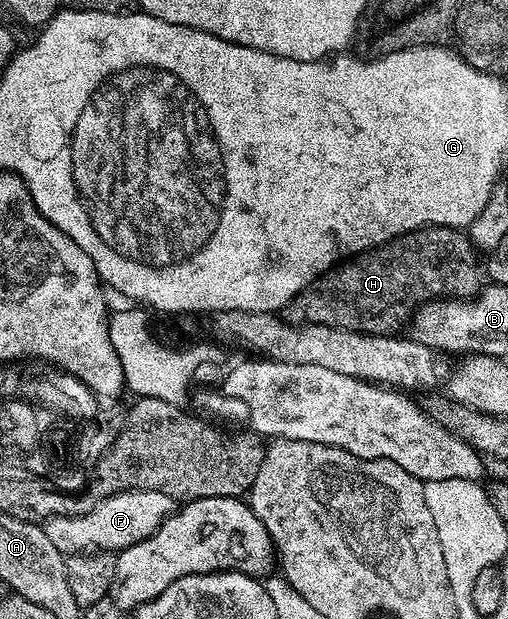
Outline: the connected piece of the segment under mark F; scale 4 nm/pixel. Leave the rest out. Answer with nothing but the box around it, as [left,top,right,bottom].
[44,489,175,555]

